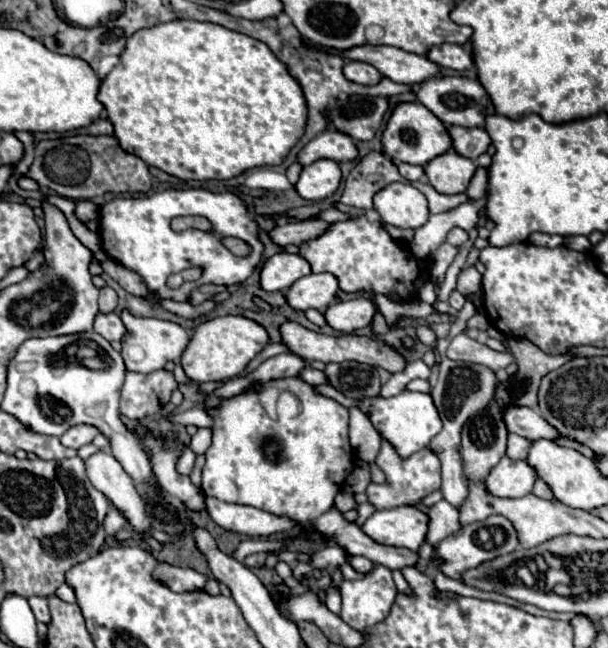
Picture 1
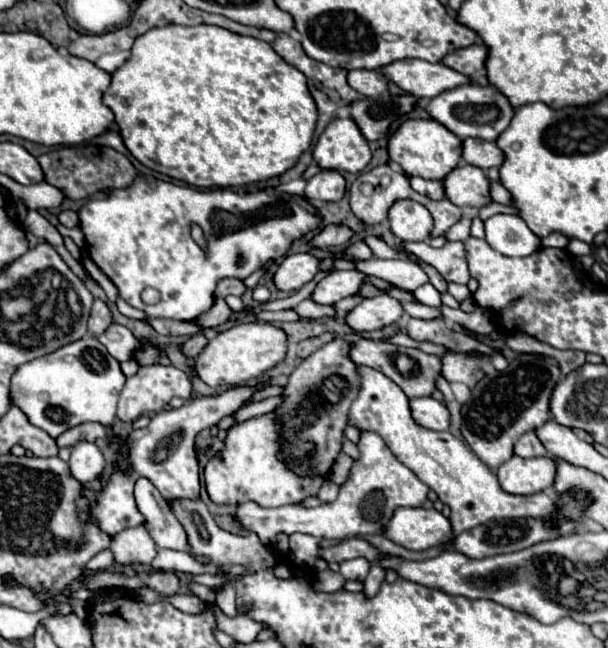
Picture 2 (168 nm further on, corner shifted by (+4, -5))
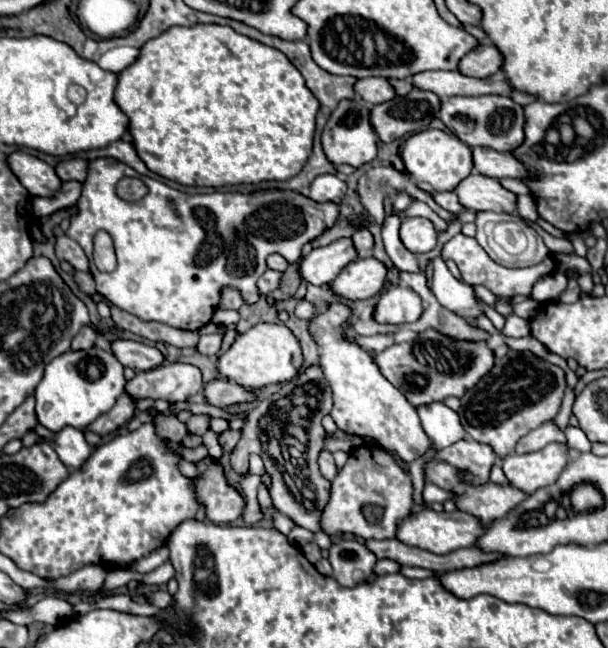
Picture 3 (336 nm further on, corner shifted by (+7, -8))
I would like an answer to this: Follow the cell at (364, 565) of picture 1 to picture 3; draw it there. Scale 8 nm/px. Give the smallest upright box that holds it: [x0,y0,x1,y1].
[328,539,376,587]

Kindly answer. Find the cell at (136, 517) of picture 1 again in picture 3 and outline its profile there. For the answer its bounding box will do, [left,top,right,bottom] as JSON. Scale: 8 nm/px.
[52,427,90,469]

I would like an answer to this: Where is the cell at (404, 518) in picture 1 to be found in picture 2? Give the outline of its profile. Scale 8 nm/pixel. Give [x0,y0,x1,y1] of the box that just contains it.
[383,508,451,552]

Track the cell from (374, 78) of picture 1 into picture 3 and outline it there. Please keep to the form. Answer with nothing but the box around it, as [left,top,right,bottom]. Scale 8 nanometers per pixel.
[354,77,396,105]

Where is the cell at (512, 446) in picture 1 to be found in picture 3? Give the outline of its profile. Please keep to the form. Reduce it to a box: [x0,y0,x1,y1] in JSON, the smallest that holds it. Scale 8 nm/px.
[516,421,566,453]

